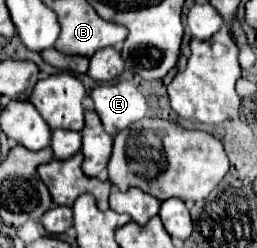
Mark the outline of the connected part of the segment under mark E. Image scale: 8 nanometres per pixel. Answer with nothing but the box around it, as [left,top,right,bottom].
[90,80,148,136]

